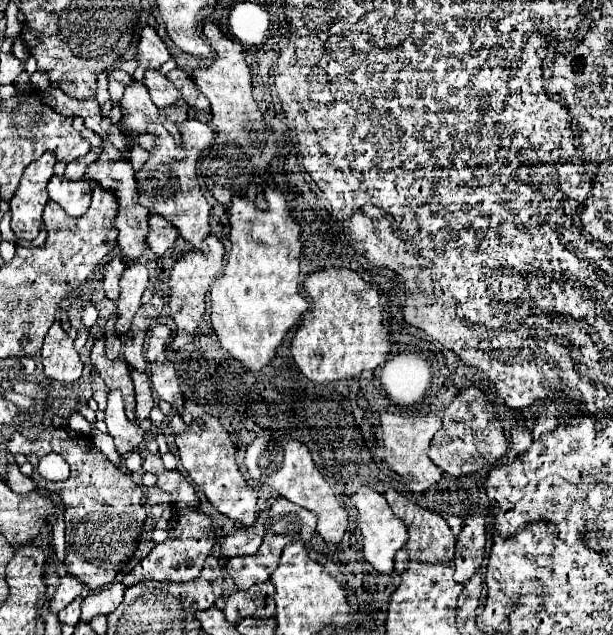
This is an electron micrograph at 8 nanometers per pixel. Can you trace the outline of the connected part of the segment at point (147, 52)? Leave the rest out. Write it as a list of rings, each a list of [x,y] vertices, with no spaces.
[[[143,27],[139,45],[137,45],[137,71],[133,73],[135,81],[143,83],[143,73],[147,69],[159,69],[165,61],[171,59],[167,45],[161,41],[153,27]]]

